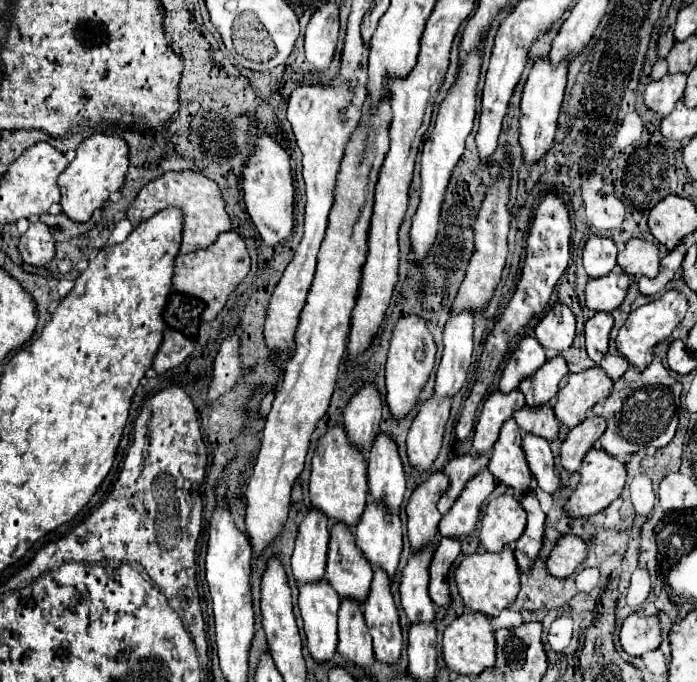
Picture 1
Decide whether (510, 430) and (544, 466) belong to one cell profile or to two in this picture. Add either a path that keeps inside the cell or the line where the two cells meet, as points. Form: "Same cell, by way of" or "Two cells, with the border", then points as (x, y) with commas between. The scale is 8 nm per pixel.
Two cells, with the border (523, 434), (521, 446), (524, 450), (526, 461), (528, 462), (528, 469), (530, 470), (530, 473), (532, 474), (534, 481)

